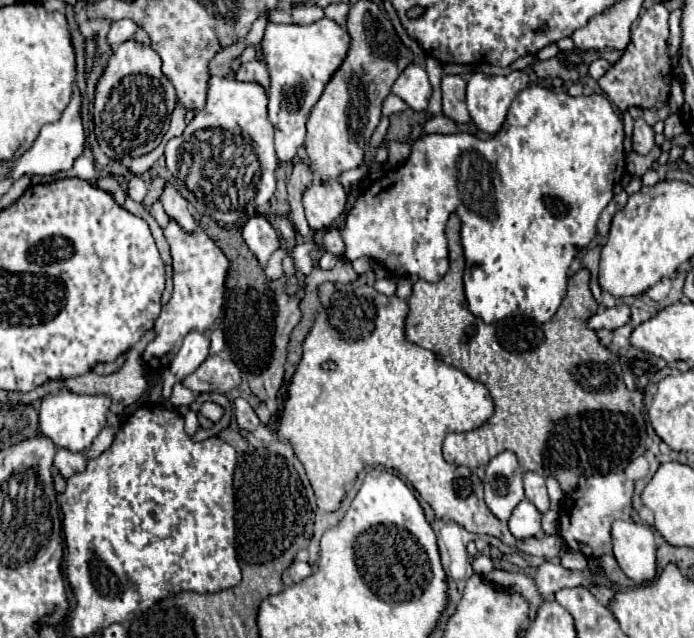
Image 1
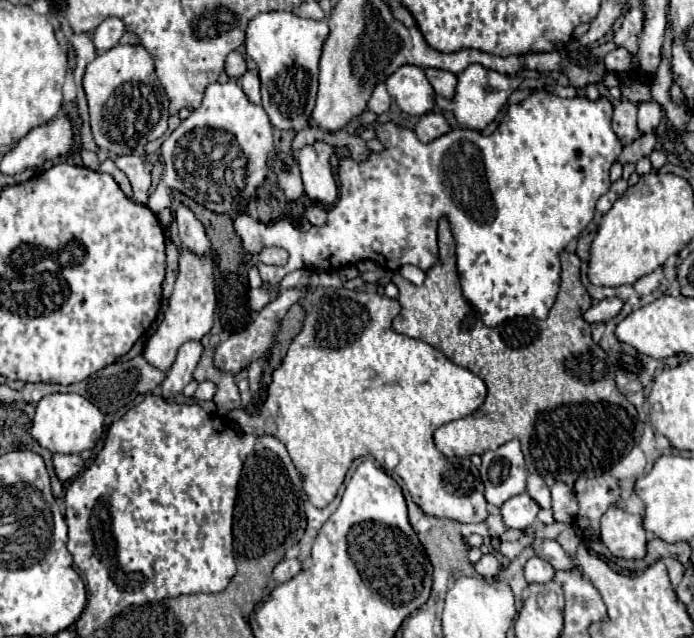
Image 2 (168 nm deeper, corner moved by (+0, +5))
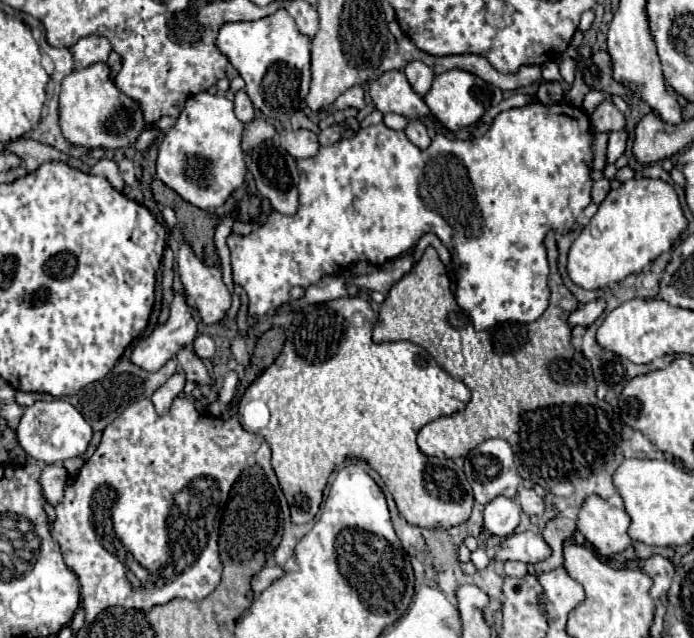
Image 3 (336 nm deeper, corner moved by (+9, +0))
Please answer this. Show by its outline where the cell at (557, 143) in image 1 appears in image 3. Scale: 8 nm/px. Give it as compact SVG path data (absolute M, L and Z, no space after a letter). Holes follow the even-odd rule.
M531 102L521 108L511 108L507 112L501 112L495 116L491 128L481 136L481 138L471 138L471 140L447 140L443 134L437 134L431 142L429 148L421 150L417 148L403 130L391 130L383 122L375 126L361 128L355 138L351 140L341 140L335 142L333 146L319 148L319 152L313 158L307 160L297 160L299 168L299 210L295 216L285 216L279 212L273 212L267 220L267 224L255 228L247 236L235 236L231 234L227 238L229 250L231 250L231 268L233 268L233 282L241 284L243 290L249 296L249 316L265 316L267 312L279 308L281 304L289 302L289 288L291 286L303 286L307 288L309 284L315 284L323 276L337 274L339 268L347 268L355 260L367 260L373 266L383 266L385 262L397 260L413 246L417 246L417 240L433 232L443 246L451 252L451 272L455 278L455 298L457 304L471 316L471 322L477 332L491 328L493 324L499 322L533 322L537 320L549 306L549 286L547 286L547 276L549 276L549 262L545 254L545 236L547 232L569 232L577 220L577 216L589 206L591 202L591 166L593 166L593 140L595 134L591 130L589 114L577 106L571 106L569 102L545 106L541 102Z

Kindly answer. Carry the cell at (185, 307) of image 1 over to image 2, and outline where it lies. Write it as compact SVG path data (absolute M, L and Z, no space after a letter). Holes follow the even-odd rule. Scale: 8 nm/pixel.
M188 249L180 251L180 273L170 295L168 305L164 307L164 319L158 329L146 341L142 357L162 369L168 371L176 359L180 345L186 341L200 341L206 333L210 333L214 325L214 309L216 309L216 295L214 295L214 279L212 279L212 259L210 255L196 257Z

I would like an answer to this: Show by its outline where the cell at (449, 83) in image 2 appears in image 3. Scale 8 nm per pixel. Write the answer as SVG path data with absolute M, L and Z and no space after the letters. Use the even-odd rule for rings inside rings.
M409 62L405 66L405 74L407 74L407 80L411 82L413 90L419 94L419 96L425 96L429 90L431 90L431 84L435 80L435 74L429 66L425 66L423 62Z

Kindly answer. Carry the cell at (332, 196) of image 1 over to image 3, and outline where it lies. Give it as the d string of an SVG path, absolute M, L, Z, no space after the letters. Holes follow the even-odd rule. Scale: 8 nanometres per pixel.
M283 130L281 132L281 146L295 158L311 158L319 152L319 140L309 130Z

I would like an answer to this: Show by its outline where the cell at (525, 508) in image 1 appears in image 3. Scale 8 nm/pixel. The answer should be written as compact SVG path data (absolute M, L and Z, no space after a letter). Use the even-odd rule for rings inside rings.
M495 498L485 506L483 512L485 518L485 530L499 536L499 538L507 538L513 534L513 530L519 524L521 518L521 506L515 498Z

